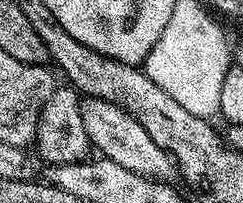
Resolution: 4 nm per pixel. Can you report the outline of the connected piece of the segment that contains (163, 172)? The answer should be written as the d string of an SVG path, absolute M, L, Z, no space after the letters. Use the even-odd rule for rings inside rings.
M87 98L82 106L82 124L86 127L91 148L105 158L116 161L116 165L124 165L124 169L132 169L132 173L140 173L149 179L159 181L173 180L176 175L176 164L148 133L144 133L144 125L136 121L127 111L112 105L108 101Z

